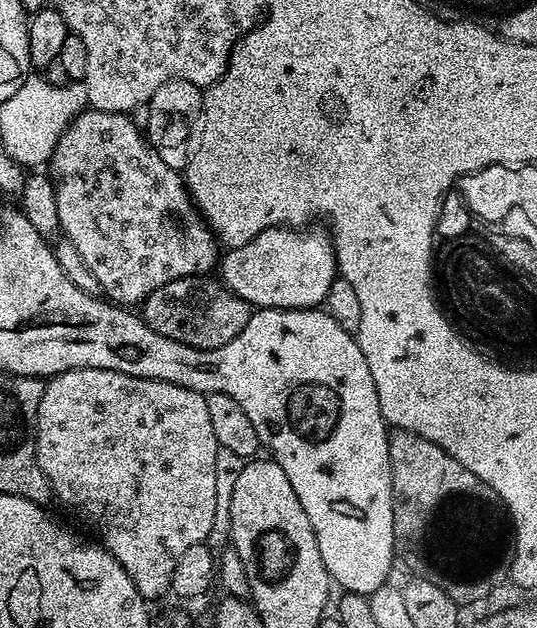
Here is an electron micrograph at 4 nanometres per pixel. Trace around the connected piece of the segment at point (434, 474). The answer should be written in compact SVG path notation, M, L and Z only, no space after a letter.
M394 429L390 433L389 462L393 466L393 544L400 561L402 558L406 568L413 570L409 572L416 577L431 580L431 584L439 584L439 588L443 588L443 592L447 592L447 596L451 596L451 600L455 600L458 604L481 602L492 590L499 589L504 582L507 582L509 569L513 566L515 543L513 541L513 523L508 510L501 503L501 497L486 482L479 480L479 476L475 476L475 472L467 472L467 468L463 468L463 464L459 464L459 460L455 460L455 456L451 456L443 448L439 448L439 444L406 430Z

